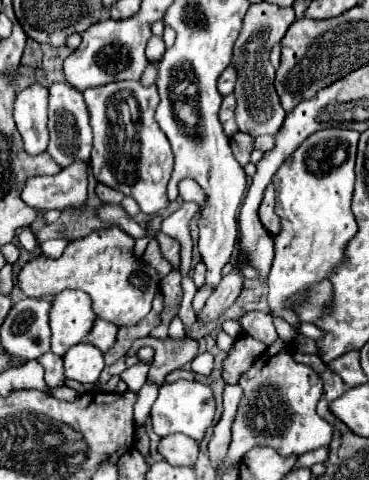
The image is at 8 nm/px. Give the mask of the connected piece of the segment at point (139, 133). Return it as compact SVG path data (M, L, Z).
M112 82L102 88L84 92L90 110L90 124L94 130L94 150L90 170L98 182L136 198L144 214L158 214L170 206L166 186L172 174L174 156L166 134L154 120L160 102L156 86L142 86L140 82Z

